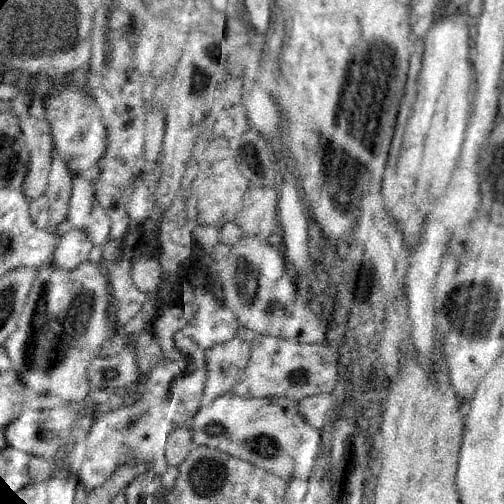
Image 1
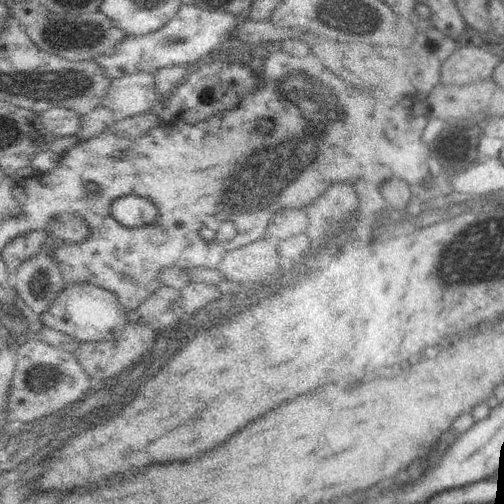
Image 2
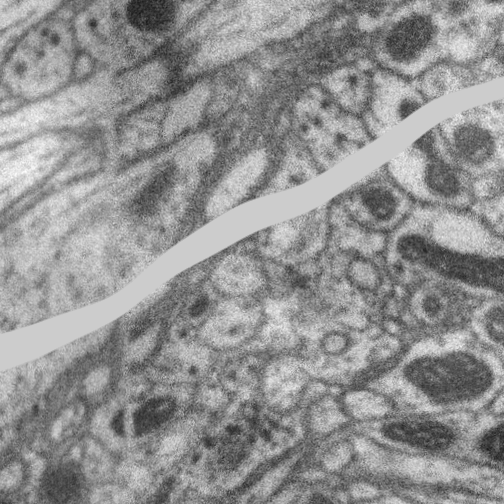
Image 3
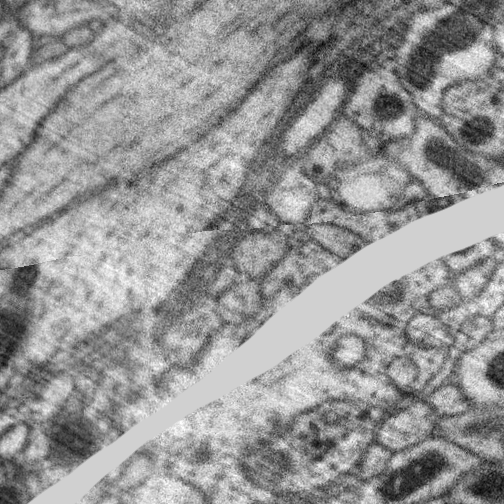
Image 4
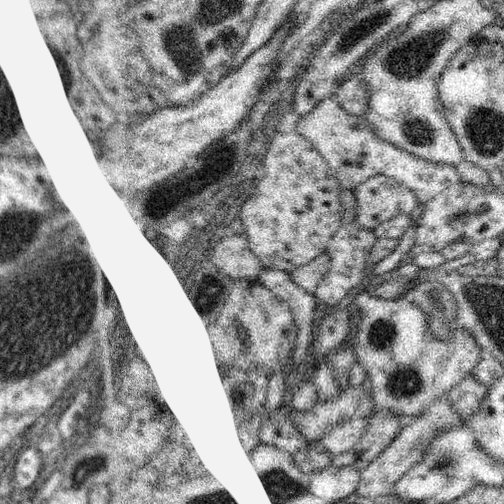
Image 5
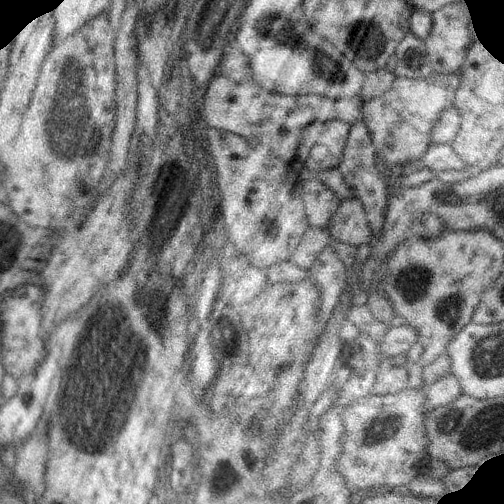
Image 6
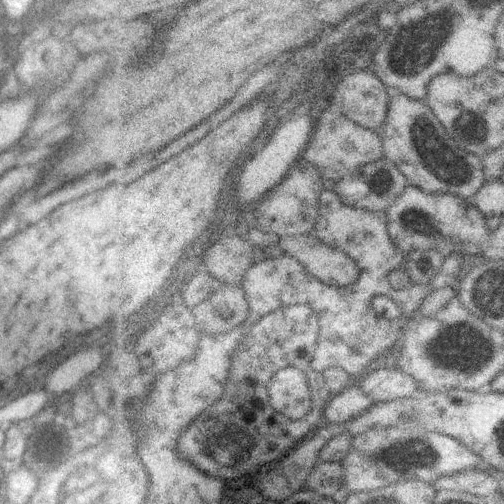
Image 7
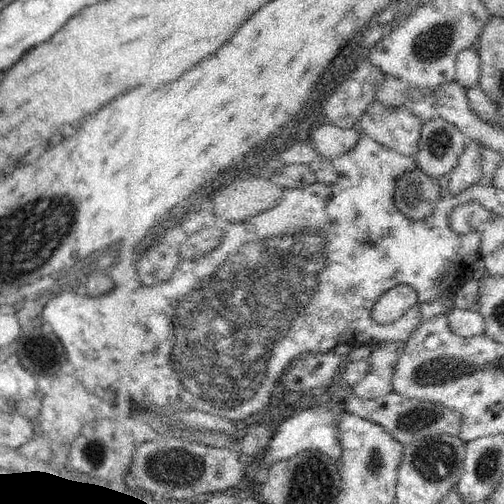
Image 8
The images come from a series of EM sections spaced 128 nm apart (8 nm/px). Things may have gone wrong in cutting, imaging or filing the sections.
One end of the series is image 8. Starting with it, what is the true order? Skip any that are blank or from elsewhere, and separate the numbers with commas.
8, 2, 4, 7, 3, 1, 6, 5

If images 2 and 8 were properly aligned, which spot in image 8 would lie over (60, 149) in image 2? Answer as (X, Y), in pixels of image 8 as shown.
(438, 300)

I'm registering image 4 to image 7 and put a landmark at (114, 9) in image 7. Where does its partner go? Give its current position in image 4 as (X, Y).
(120, 19)

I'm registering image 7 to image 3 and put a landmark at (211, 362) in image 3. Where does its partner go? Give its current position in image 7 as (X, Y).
(207, 354)

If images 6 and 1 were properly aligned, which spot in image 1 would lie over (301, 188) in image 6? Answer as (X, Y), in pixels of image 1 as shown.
(230, 308)

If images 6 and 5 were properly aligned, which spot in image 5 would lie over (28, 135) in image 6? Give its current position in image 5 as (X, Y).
(137, 12)

